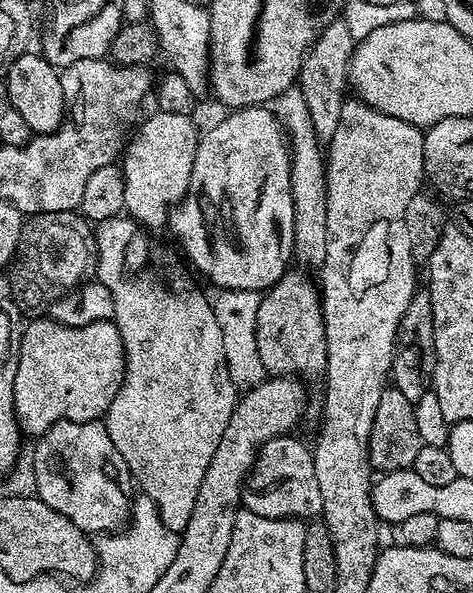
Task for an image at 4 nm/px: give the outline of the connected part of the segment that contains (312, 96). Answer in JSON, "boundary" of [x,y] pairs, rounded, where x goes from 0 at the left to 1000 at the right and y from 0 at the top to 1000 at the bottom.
{"boundary":[[[719,30],[681,54],[641,99],[628,147],[643,160],[653,197],[662,206],[662,219],[668,221],[677,238],[696,239],[704,226],[712,226],[712,206],[721,206],[721,179],[738,155],[734,120],[742,110],[742,94],[751,89],[753,73],[755,64],[742,54],[732,32]]]}

